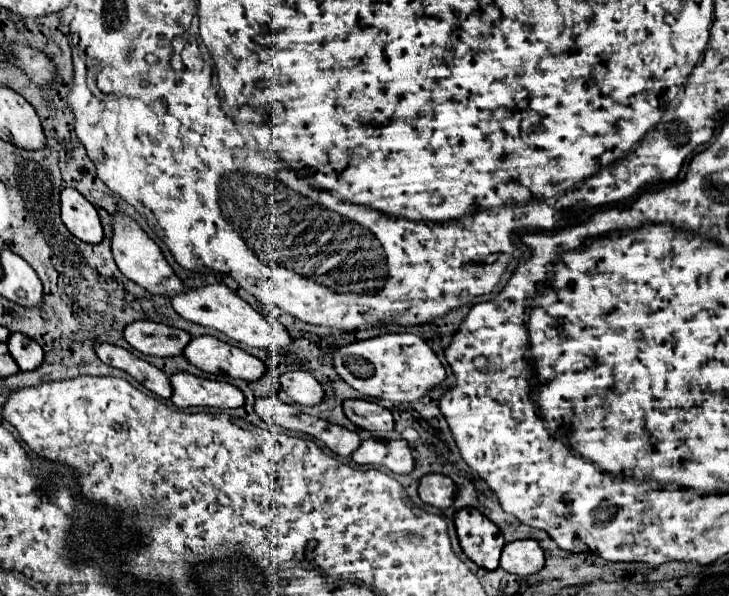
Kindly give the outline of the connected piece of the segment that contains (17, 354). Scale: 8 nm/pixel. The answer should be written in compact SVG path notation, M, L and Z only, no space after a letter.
M12 333L8 339L8 349L18 363L20 371L34 371L44 363L44 351L42 347L32 341L30 337L24 337L22 333Z

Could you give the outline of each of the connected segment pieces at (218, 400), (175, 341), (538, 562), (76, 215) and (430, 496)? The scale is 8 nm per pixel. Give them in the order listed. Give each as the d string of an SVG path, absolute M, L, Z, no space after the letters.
M176 373L170 377L174 393L172 403L180 409L184 407L218 407L218 409L236 409L244 407L244 395L230 383L210 381L194 377L190 373Z
M138 321L124 329L126 341L144 355L156 357L176 357L182 355L184 347L190 343L190 335L176 327L168 327L154 321Z
M534 539L506 543L500 557L500 567L516 575L532 575L544 567L544 551Z
M64 189L60 195L60 205L62 221L72 235L92 245L98 245L104 239L104 229L98 211L76 189Z
M430 473L420 479L420 499L436 509L448 509L454 503L456 483L440 473Z

